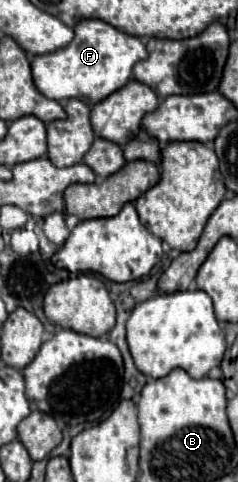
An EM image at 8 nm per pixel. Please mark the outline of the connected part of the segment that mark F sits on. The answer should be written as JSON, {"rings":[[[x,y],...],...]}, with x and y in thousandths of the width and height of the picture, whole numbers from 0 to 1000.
{"rings":[[[349,39],[315,52],[315,77],[273,102],[155,114],[130,127],[139,168],[206,205],[273,210],[315,201],[399,218],[466,193],[517,185],[559,160],[559,135],[618,122],[618,114],[618,98],[584,77],[534,73],[424,39]]]}

